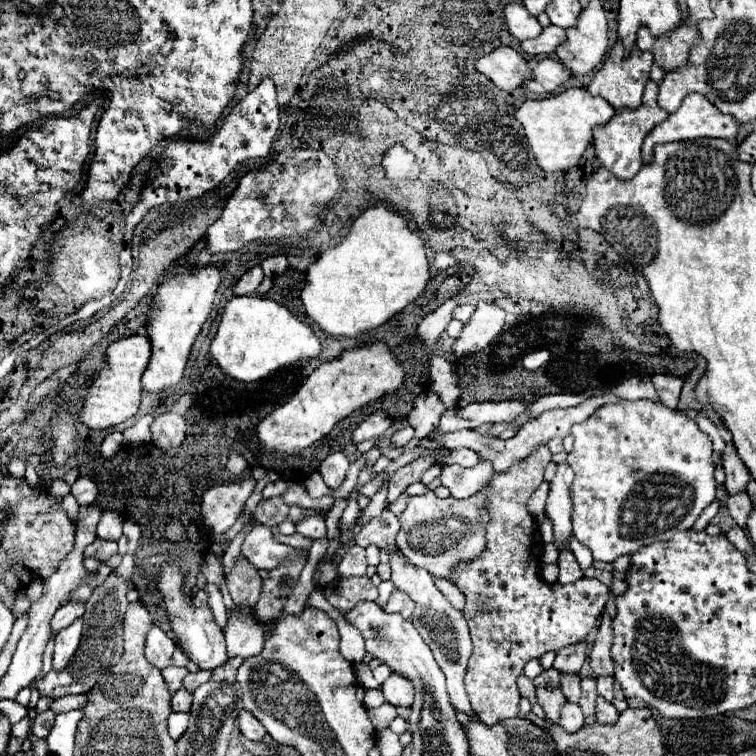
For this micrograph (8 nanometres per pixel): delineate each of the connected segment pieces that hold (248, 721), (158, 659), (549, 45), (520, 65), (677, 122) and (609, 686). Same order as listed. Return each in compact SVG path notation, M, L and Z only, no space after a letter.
M249 711L239 713L239 729L251 741L261 741L267 735L267 729Z
M153 627L147 635L145 643L145 655L149 663L157 669L167 669L171 667L171 655L175 653L177 645L173 639L169 639L159 627Z
M549 25L547 29L541 31L539 37L535 39L527 39L521 43L523 51L529 55L551 55L559 45L563 45L567 41L565 29L557 27L557 25Z
M499 47L477 61L477 71L487 75L499 89L513 91L531 77L527 61L511 47Z
M691 93L689 97L685 97L685 101L681 103L681 107L677 109L677 113L669 115L663 125L657 125L645 139L643 143L643 165L649 163L649 159L653 159L653 149L655 145L665 145L665 143L673 143L673 141L691 141L691 139L701 139L701 137L719 137L719 139L727 139L731 143L735 143L737 137L737 123L733 121L733 117L723 115L721 111L715 109L713 103L709 103L705 97L701 97L699 93Z
M597 677L597 693L607 701L613 701L613 677Z

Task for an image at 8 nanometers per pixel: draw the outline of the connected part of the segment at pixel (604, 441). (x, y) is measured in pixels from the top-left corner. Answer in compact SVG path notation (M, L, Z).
M621 399L619 403L603 405L589 419L573 425L573 437L575 445L567 457L575 471L571 485L575 503L573 535L581 545L591 549L595 561L613 563L621 555L633 555L641 545L669 541L677 531L691 529L703 509L715 499L717 483L713 479L711 437L699 429L695 419L659 401Z

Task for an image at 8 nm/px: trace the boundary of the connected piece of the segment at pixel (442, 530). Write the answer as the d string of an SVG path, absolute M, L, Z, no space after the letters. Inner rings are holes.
M489 487L467 499L455 499L455 497L437 499L433 491L421 497L411 497L409 505L399 515L401 529L397 545L401 553L409 557L409 561L415 567L427 569L433 577L451 579L451 573L457 567L457 563L461 561L469 563L477 559L483 553L483 549L487 549L487 537L485 537L485 527L489 523L487 497L489 497Z

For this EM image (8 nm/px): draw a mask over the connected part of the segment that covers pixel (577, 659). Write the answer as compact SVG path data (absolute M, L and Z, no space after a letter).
M581 641L581 645L573 645L573 647L565 647L561 651L557 651L557 659L553 663L553 667L559 673L573 673L577 675L585 663L585 641Z

